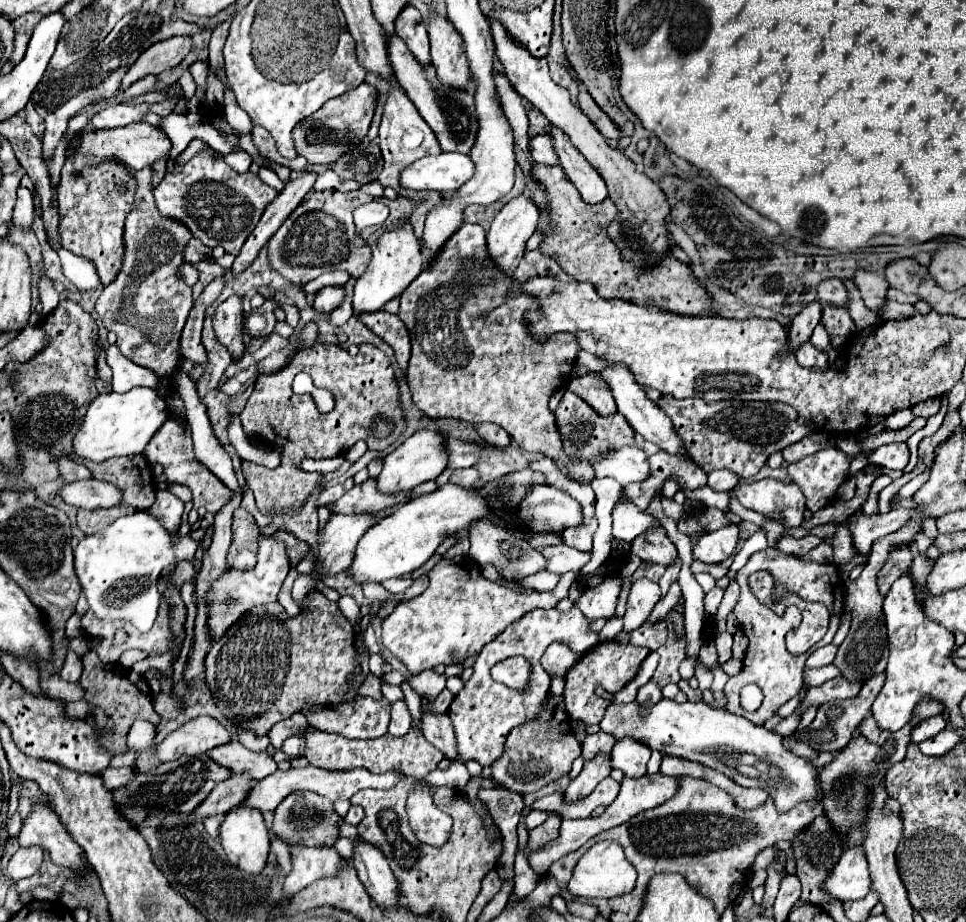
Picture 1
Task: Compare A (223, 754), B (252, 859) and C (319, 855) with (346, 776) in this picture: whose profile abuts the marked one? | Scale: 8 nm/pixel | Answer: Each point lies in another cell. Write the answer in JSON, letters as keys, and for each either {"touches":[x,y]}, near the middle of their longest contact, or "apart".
{"A":{"touches":[267,776]},"B":{"touches":[252,807]},"C":"apart"}

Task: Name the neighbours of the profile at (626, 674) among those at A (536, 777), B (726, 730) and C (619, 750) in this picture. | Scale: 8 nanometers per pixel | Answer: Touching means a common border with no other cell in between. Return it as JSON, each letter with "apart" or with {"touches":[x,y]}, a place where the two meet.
{"A":{"touches":[566,708]},"B":{"touches":[604,713]},"C":"apart"}

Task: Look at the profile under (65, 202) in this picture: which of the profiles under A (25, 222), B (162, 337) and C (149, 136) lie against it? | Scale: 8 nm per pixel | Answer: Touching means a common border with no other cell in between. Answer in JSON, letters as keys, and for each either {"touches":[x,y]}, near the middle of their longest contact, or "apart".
{"A":"apart","B":{"touches":[123,229]},"C":{"touches":[96,164]}}

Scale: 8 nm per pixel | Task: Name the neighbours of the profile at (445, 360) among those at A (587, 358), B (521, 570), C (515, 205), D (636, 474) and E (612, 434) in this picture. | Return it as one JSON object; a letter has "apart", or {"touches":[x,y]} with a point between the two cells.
{"A":{"touches":[576,356]},"B":"apart","C":{"touches":[493,259]},"D":{"touches":[593,469]},"E":{"touches":[563,442]}}

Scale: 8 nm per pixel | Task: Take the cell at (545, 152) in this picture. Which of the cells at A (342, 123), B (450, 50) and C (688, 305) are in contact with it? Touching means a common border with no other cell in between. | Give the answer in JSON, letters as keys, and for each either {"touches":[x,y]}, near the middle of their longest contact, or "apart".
{"A":"apart","B":"apart","C":{"touches":[547,165]}}

